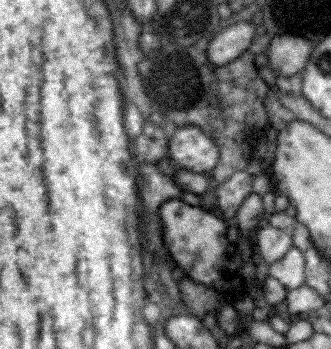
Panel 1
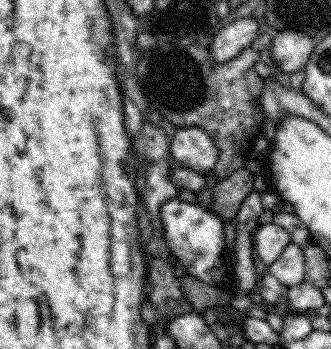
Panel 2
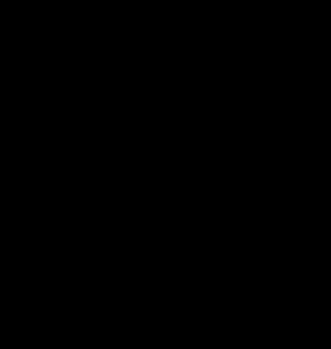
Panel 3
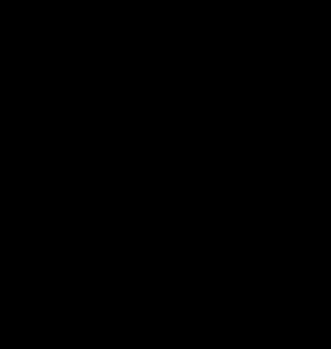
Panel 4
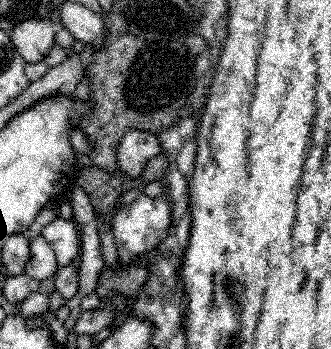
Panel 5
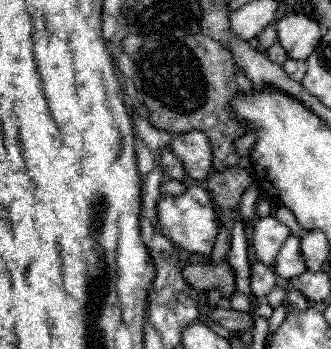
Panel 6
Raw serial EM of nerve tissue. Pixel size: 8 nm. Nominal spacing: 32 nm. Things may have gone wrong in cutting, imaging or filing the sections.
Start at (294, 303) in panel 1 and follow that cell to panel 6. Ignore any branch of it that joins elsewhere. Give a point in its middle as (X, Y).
(315, 286)

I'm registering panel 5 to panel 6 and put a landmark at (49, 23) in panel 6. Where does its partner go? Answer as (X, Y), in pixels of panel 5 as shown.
(281, 23)

